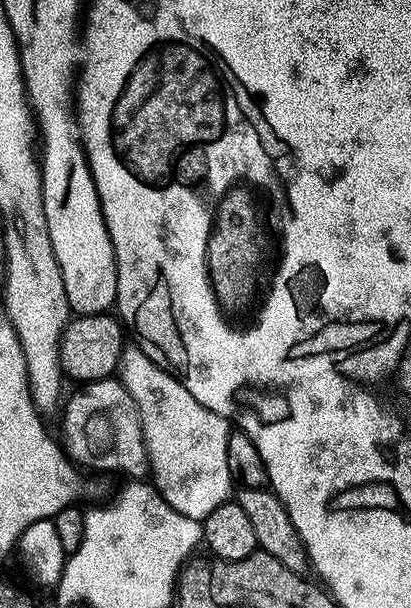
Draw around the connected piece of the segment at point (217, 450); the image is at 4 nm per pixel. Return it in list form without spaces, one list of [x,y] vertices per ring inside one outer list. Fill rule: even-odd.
[[[136,345],[126,346],[122,350],[119,382],[125,386],[137,406],[137,412],[141,418],[141,438],[147,452],[147,463],[152,471],[153,467],[157,467],[151,476],[157,492],[183,516],[204,522],[215,508],[223,505],[230,498],[231,480],[227,469],[227,437],[231,430],[230,420],[222,415],[193,419],[199,414],[195,397],[187,393],[184,383],[176,375],[170,375],[160,365],[151,362],[147,353],[143,353]],[[157,407],[177,407],[177,419],[165,419],[161,423],[161,415],[157,412]]]

